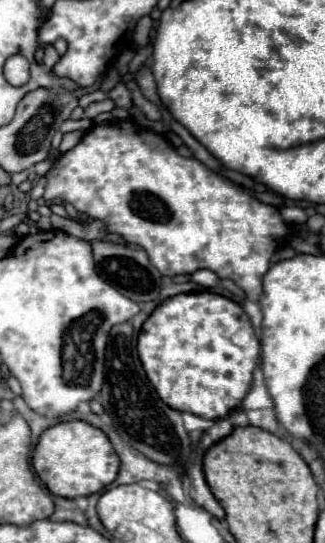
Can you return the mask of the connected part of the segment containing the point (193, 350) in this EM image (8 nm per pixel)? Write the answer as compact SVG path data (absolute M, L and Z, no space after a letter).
M210 291L182 293L166 299L144 321L138 335L138 355L150 383L166 405L204 419L224 419L242 405L242 399L252 389L254 369L260 357L260 341L254 333L250 317L232 299Z

